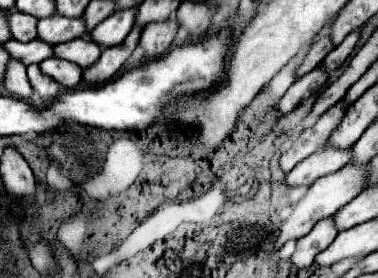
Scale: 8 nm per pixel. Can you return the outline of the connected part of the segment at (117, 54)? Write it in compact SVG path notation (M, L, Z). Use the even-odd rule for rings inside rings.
M133 27L131 33L127 35L127 39L115 47L107 47L103 49L101 57L97 63L93 63L89 69L85 69L83 79L89 83L105 83L109 81L127 61L127 57L133 53L133 49L139 43L139 35L141 35L141 27Z

